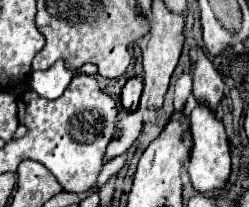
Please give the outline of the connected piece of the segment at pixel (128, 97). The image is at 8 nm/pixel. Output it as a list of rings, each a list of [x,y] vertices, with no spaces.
[[[130,77],[122,89],[122,105],[128,111],[138,109],[138,101],[142,97],[142,77]]]

